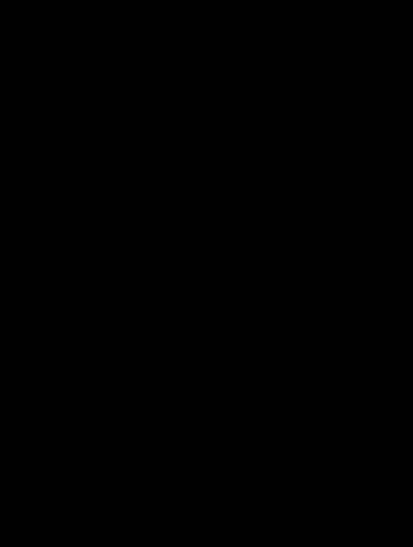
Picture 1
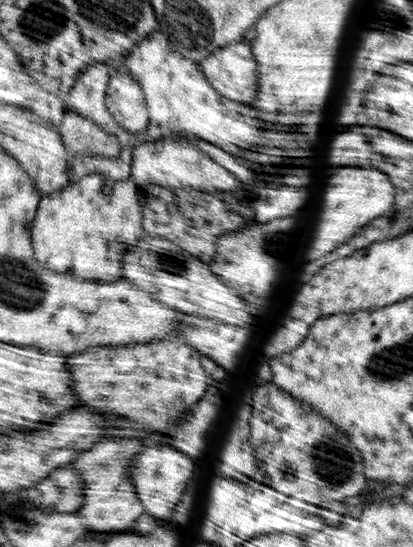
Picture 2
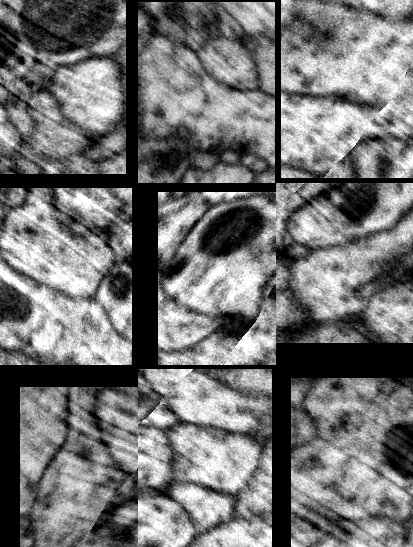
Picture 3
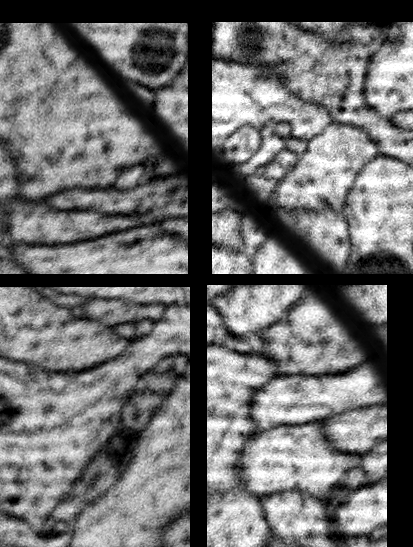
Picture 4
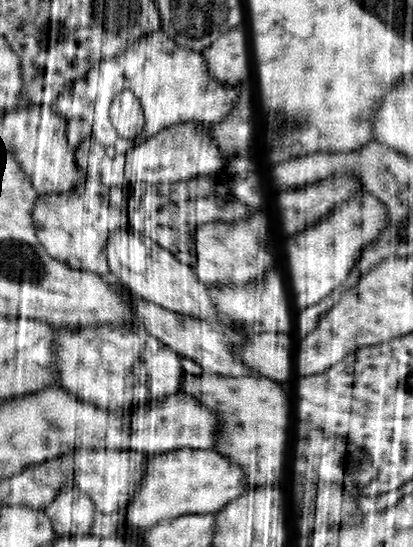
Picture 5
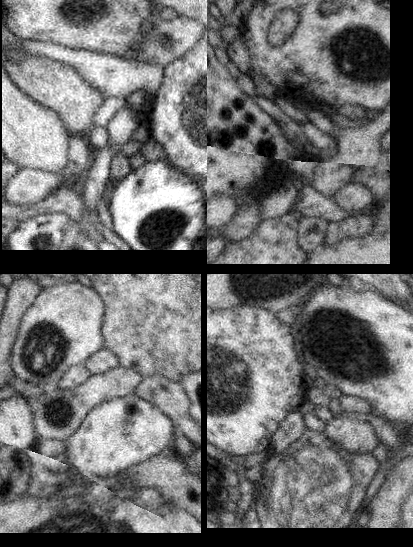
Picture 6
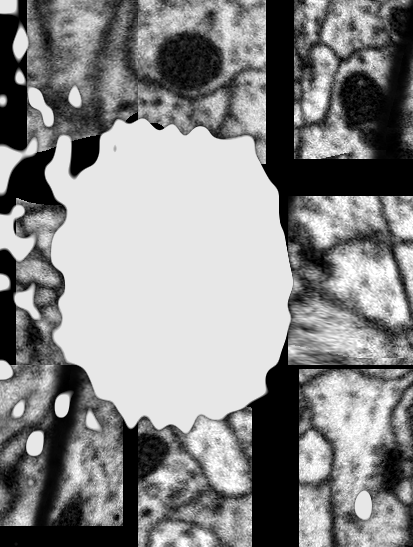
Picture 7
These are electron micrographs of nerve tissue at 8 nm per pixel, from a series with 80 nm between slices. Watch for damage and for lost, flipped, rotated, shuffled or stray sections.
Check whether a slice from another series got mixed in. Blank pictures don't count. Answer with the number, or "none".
6

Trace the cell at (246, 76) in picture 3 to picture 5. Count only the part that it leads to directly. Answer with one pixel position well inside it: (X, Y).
(234, 54)

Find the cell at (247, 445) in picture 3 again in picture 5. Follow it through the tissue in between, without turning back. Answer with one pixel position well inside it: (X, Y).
(177, 482)

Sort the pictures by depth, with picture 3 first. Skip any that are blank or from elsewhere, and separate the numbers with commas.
3, 7, 2, 5, 4

